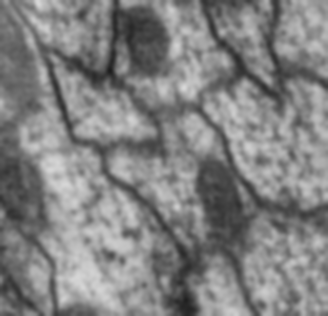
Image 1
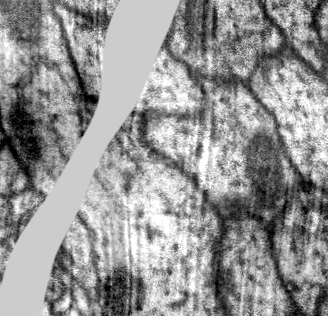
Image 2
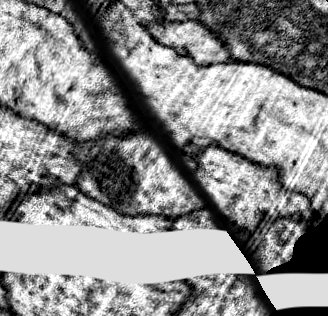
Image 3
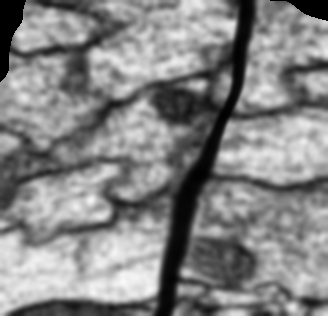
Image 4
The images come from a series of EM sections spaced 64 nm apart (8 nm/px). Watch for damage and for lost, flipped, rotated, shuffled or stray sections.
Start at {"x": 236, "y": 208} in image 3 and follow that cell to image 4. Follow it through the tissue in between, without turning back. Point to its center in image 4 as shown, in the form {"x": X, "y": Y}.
{"x": 53, "y": 203}

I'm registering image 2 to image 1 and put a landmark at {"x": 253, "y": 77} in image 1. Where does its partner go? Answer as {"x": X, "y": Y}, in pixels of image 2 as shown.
{"x": 302, "y": 60}

